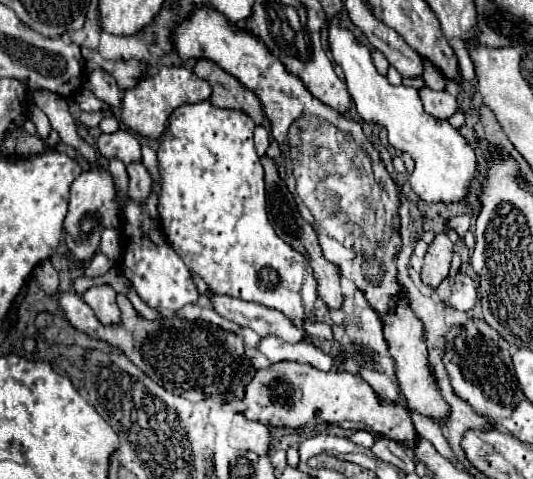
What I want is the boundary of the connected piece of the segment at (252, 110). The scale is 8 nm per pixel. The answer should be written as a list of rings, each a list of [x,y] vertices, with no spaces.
[[[198,60],[198,64],[194,66],[194,74],[212,86],[210,102],[214,106],[246,112],[254,120],[254,124],[264,124],[264,112],[256,94],[246,90],[234,76],[226,74],[218,64],[214,64],[212,60]]]

